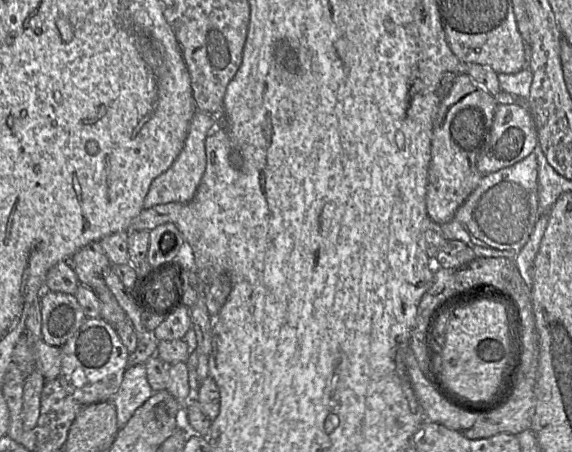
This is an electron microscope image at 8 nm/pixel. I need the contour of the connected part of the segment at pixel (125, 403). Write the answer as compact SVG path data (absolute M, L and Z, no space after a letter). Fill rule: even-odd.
M144 364L126 368L121 386L113 397L119 429L127 424L136 409L143 405L154 393L149 385Z

